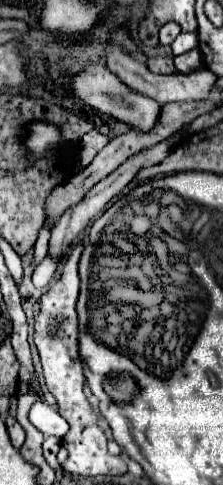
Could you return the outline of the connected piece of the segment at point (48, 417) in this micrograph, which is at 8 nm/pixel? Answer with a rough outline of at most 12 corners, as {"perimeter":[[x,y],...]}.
{"perimeter":[[43,398],[29,420],[45,434],[65,438],[69,424]]}

